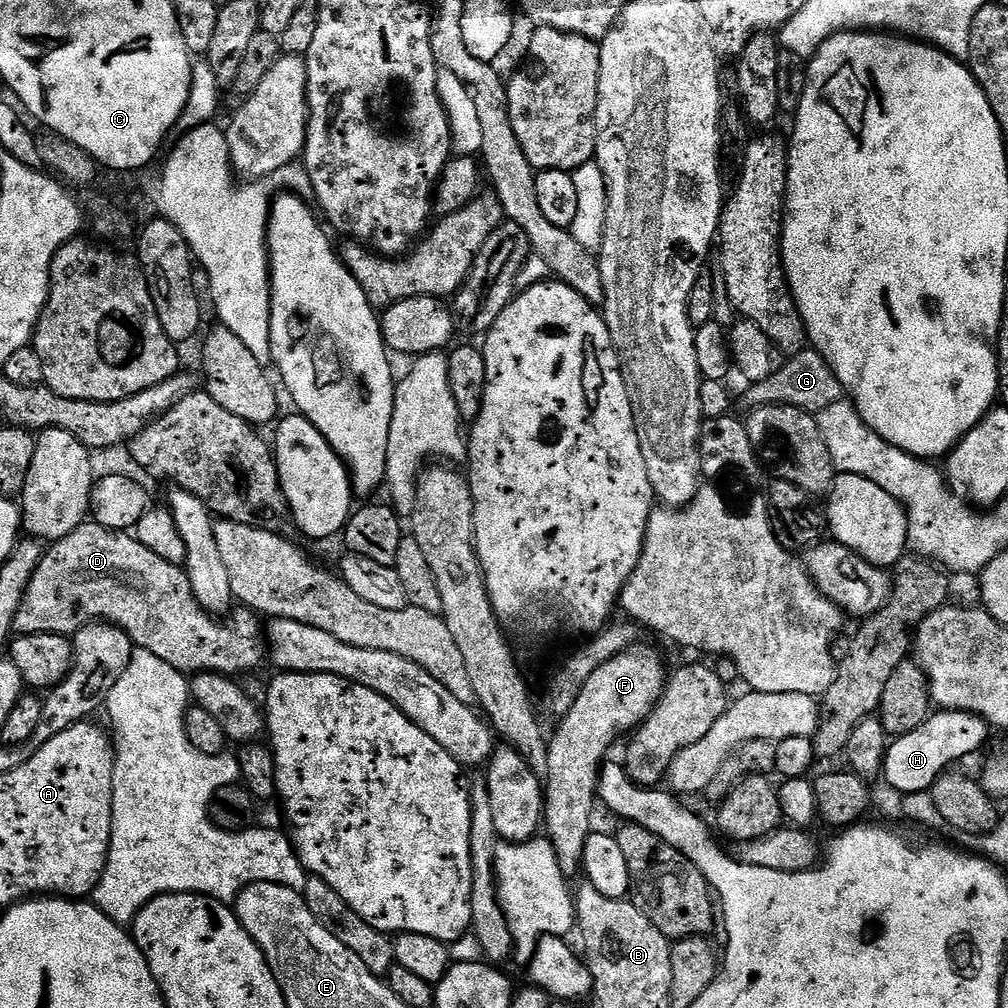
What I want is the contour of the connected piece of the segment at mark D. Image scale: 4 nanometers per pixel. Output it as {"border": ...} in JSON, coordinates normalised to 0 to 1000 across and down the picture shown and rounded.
{"border":[[[84,518],[62,535],[47,541],[43,554],[38,558],[38,565],[34,565],[16,606],[14,623],[21,631],[62,629],[70,632],[86,619],[113,619],[127,628],[135,643],[149,645],[153,653],[169,657],[173,665],[184,669],[219,667],[221,671],[234,673],[237,667],[250,667],[264,655],[264,627],[259,612],[249,603],[235,602],[228,614],[230,623],[225,623],[198,600],[182,563],[162,557],[153,546],[143,542],[126,527]]]}

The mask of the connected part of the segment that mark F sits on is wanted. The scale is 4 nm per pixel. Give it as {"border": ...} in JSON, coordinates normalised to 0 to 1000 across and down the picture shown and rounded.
{"border":[[[625,642],[617,649],[605,653],[605,657],[597,657],[597,661],[593,661],[593,665],[589,665],[589,669],[581,673],[569,700],[565,700],[561,710],[555,711],[553,718],[556,719],[553,720],[549,730],[547,727],[544,734],[545,764],[538,778],[540,785],[538,821],[543,832],[548,834],[554,859],[558,859],[558,867],[564,871],[570,870],[570,865],[576,864],[579,856],[579,840],[583,834],[583,826],[589,821],[587,801],[592,801],[593,798],[593,767],[600,755],[604,753],[603,745],[606,744],[607,737],[618,726],[626,727],[634,722],[651,701],[655,689],[659,687],[661,666],[659,667],[658,653],[643,643],[635,642]]]}

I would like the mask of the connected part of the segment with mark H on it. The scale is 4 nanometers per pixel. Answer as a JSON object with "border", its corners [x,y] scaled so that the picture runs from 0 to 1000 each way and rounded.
{"border":[[[933,704],[922,709],[921,713],[915,716],[915,720],[911,720],[911,724],[903,724],[903,728],[888,731],[884,735],[883,766],[885,762],[885,771],[881,774],[882,780],[885,782],[897,782],[896,784],[924,783],[927,775],[932,770],[937,769],[941,760],[947,759],[944,757],[951,750],[960,750],[963,746],[970,745],[979,736],[980,726],[982,726],[981,717],[965,707]]]}

